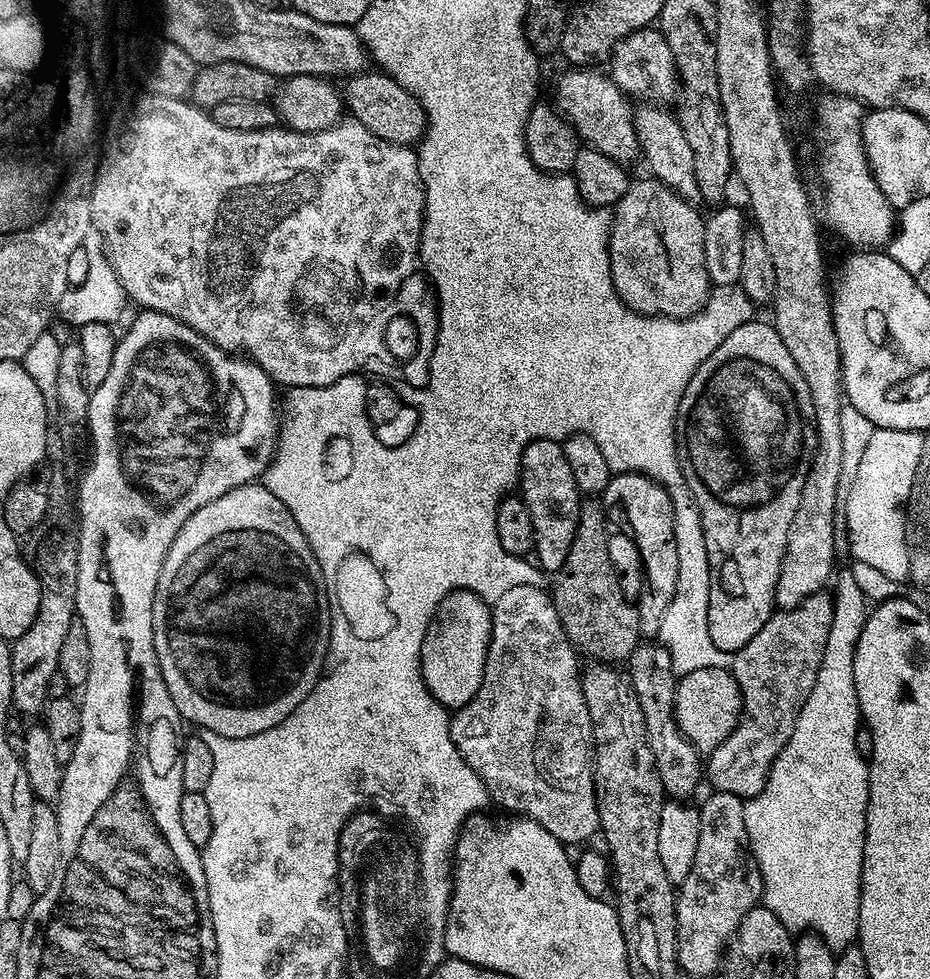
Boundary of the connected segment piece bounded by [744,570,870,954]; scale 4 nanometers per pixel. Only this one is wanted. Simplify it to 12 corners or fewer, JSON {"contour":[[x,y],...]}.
{"contour":[[851,570],[811,699],[744,800],[763,907],[857,943],[868,760]]}

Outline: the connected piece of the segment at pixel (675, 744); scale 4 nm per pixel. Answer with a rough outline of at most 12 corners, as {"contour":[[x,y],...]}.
{"contour":[[644,642],[626,661],[665,797],[688,802],[702,756],[676,721],[670,654]]}

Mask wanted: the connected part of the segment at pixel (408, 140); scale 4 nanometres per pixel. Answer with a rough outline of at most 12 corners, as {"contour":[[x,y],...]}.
{"contour":[[380,70],[342,84],[351,115],[391,144],[415,145],[419,102]]}

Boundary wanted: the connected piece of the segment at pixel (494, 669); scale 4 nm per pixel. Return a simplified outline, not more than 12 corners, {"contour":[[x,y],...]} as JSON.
{"contour":[[544,588],[494,601],[450,735],[565,846],[597,835],[578,653]]}

